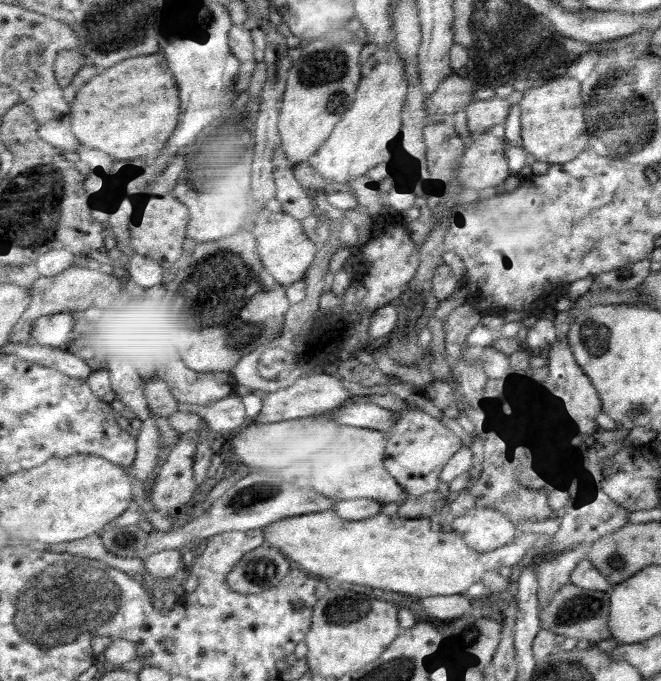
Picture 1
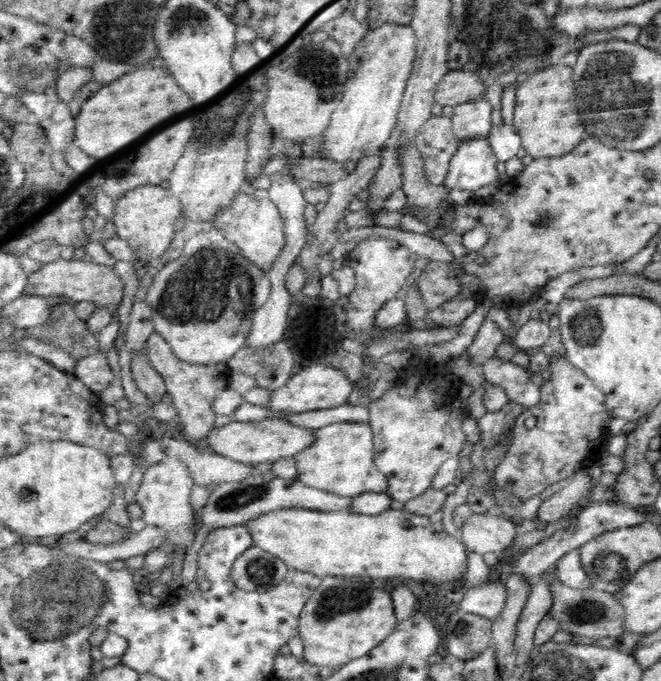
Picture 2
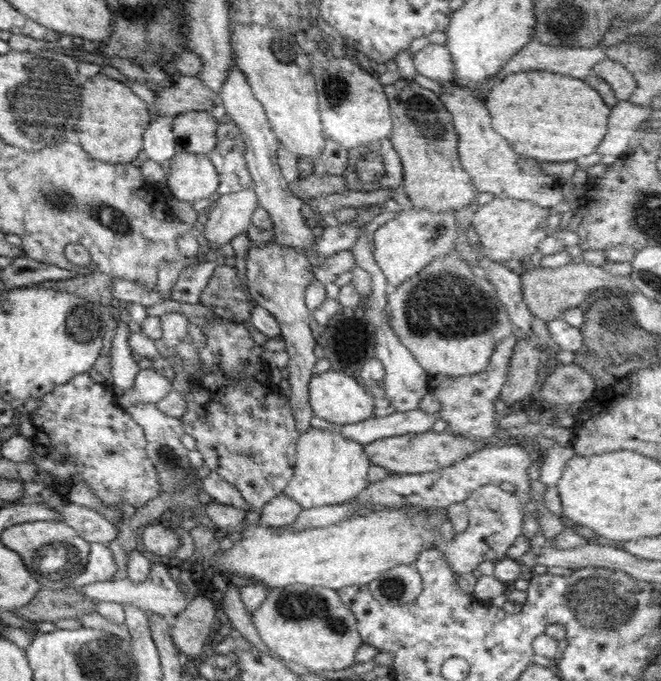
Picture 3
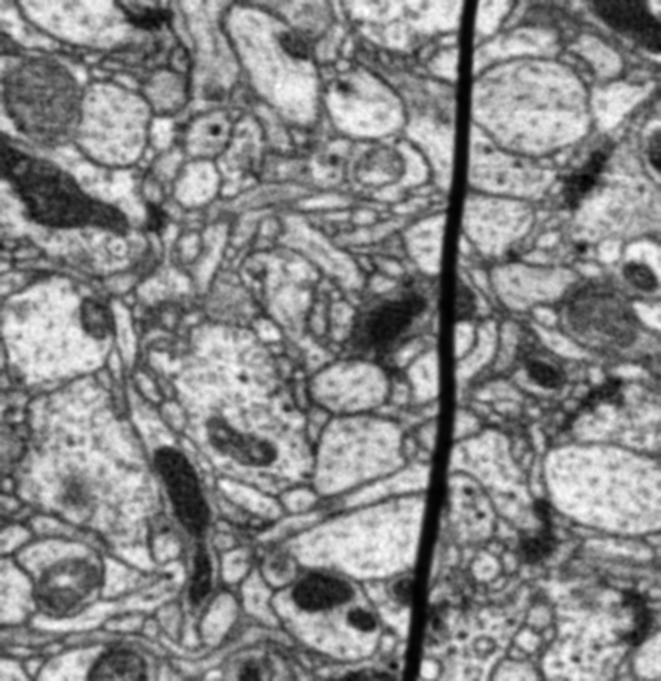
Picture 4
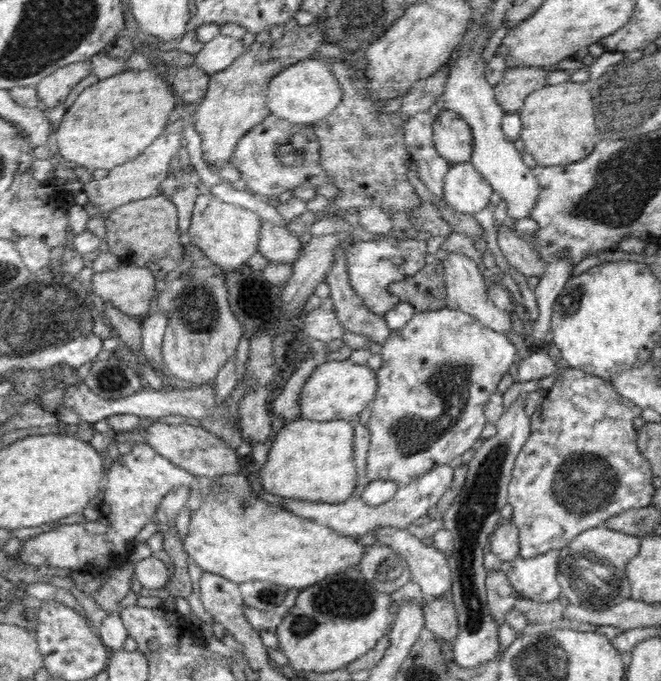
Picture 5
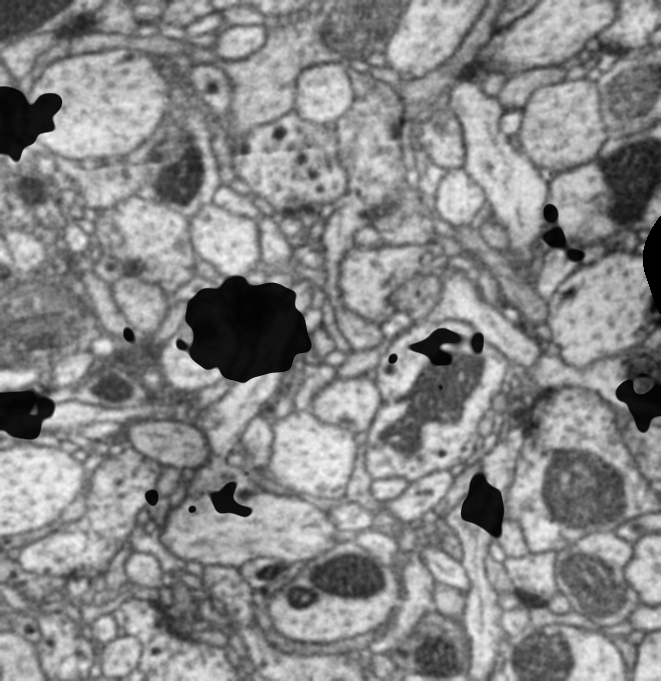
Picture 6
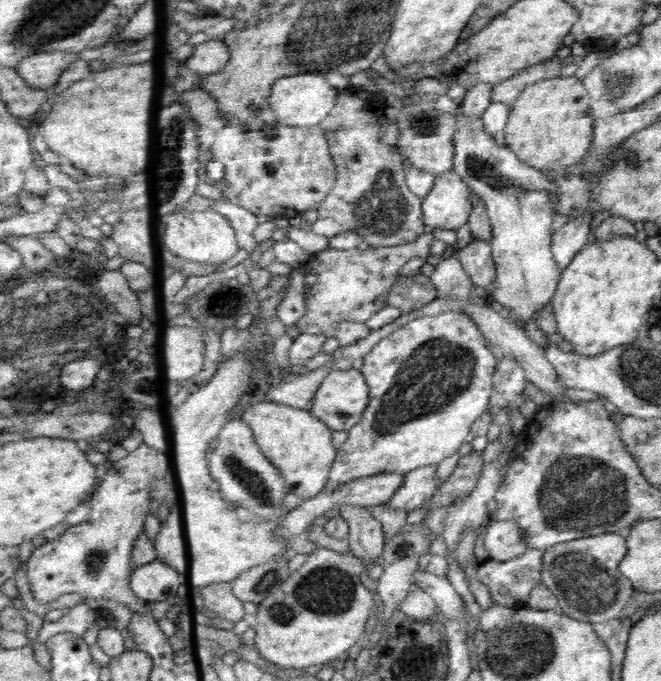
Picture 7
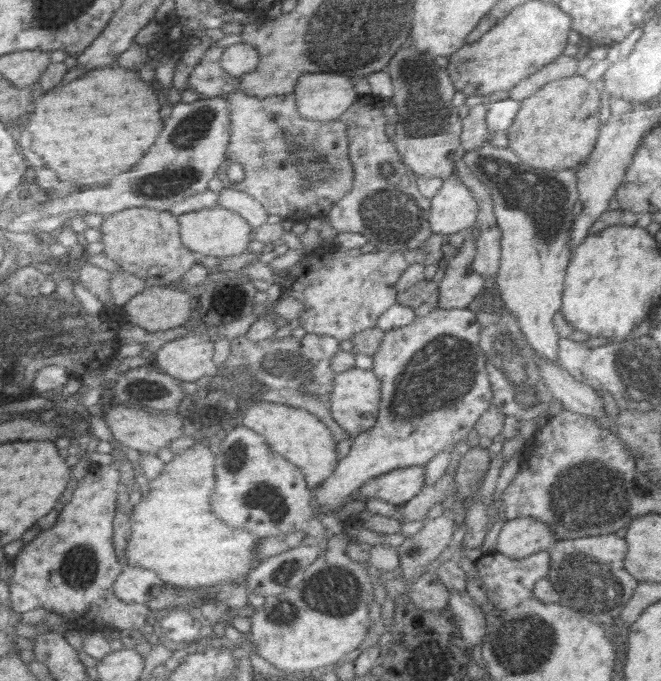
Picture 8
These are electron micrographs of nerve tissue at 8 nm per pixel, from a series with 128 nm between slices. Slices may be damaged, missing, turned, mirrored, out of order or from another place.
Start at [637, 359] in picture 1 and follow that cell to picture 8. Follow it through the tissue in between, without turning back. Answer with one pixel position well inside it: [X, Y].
[614, 280]

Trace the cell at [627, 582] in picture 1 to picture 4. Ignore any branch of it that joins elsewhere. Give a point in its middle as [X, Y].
[4, 593]

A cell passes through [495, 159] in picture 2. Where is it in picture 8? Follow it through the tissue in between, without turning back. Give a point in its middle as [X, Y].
[456, 208]

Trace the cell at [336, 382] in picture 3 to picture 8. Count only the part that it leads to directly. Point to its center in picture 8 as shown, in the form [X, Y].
[357, 397]

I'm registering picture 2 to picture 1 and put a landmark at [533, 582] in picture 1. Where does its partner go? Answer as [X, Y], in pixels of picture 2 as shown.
[532, 580]

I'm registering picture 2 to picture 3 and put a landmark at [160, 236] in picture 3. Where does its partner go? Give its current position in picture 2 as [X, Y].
[500, 231]

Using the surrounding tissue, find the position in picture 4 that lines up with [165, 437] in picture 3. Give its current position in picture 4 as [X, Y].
[169, 441]

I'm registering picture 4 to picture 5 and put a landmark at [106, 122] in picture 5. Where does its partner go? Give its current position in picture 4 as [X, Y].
[546, 106]

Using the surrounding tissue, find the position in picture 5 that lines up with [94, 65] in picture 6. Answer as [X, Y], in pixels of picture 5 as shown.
[114, 88]

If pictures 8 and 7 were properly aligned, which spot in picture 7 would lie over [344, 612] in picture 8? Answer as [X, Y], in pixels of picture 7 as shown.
[328, 613]

